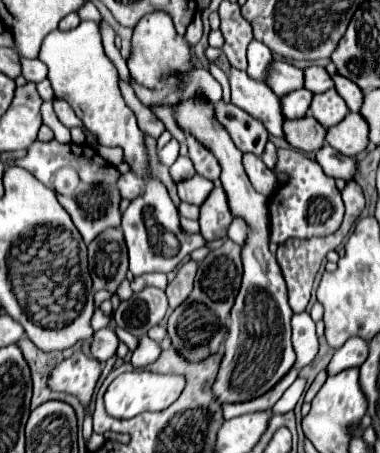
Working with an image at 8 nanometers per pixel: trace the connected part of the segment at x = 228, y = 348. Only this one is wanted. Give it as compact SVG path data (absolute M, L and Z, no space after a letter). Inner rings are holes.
M196 98L194 102L182 102L176 106L176 120L180 128L188 134L194 134L206 148L214 152L222 166L222 188L230 202L234 218L242 218L248 224L248 236L242 246L242 286L238 290L236 302L232 306L232 326L224 342L224 356L216 382L212 386L214 398L220 404L228 402L246 402L258 398L272 390L294 366L296 354L290 342L290 318L292 310L288 306L286 282L282 278L276 256L268 250L270 228L268 228L268 198L258 194L242 166L242 152L234 146L228 132L214 120L214 108L204 100Z

